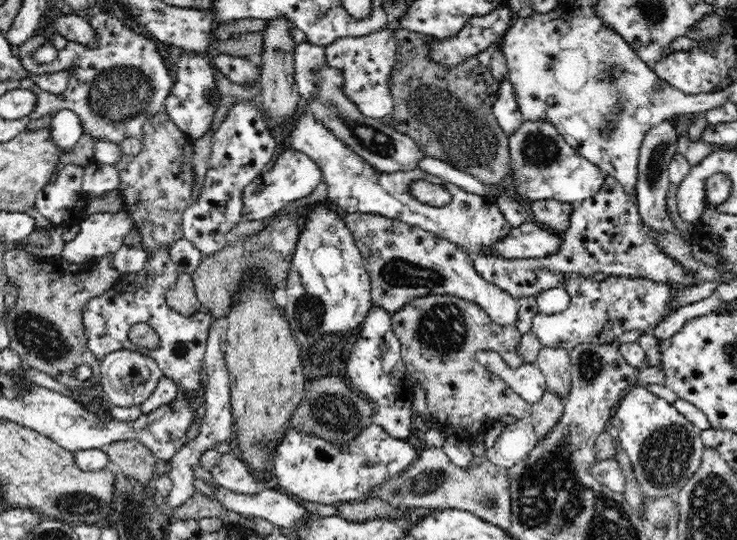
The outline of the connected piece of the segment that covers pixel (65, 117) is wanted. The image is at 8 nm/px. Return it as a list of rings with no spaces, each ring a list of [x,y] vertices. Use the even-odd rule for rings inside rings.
[[[70,110],[59,111],[52,118],[52,124],[49,127],[54,134],[53,140],[62,148],[62,158],[59,168],[66,165],[69,161],[69,155],[76,146],[76,142],[80,140],[83,134],[82,123],[80,117]]]

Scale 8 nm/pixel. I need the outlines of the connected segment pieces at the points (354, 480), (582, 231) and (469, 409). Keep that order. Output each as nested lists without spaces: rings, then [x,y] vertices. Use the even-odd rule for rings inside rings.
[[[371,424],[358,432],[356,438],[343,443],[328,441],[308,433],[301,433],[289,426],[273,454],[271,476],[273,484],[289,495],[295,494],[304,501],[320,504],[340,504],[356,502],[366,498],[370,489],[382,484],[386,479],[400,474],[417,459],[416,448],[408,438],[394,438],[385,427]]]
[[[606,175],[602,188],[594,196],[574,204],[570,226],[556,254],[524,259],[476,254],[472,259],[477,273],[486,282],[494,283],[516,299],[535,297],[539,292],[563,286],[568,277],[592,277],[595,272],[614,277],[642,277],[691,289],[703,282],[659,249],[651,231],[641,221],[637,200],[626,194],[610,175]]]
[[[428,295],[415,298],[391,316],[391,327],[401,342],[401,360],[406,364],[407,379],[411,384],[418,382],[426,392],[427,411],[433,421],[458,437],[474,438],[484,433],[493,419],[500,416],[516,416],[527,420],[532,412],[532,405],[507,388],[500,376],[487,374],[477,361],[475,354],[480,350],[497,352],[510,369],[523,366],[522,357],[518,354],[521,336],[515,325],[500,326],[493,322],[488,313],[477,303],[450,295]]]

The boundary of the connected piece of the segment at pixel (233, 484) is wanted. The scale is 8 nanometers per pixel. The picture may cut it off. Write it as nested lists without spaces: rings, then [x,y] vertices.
[[[234,447],[229,452],[221,450],[220,462],[210,468],[210,473],[219,486],[238,494],[260,494],[264,489],[264,485],[250,474]]]

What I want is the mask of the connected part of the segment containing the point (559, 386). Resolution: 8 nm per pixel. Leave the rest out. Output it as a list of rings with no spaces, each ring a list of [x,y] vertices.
[[[541,346],[536,366],[545,377],[548,391],[565,400],[571,389],[571,360],[563,348]]]

